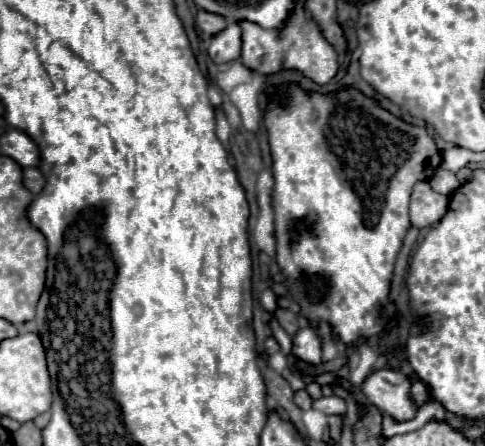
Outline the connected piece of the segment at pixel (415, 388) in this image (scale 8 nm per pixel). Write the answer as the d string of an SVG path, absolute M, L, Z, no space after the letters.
M411 380L411 398L415 398L415 402L419 402L419 406L429 402L429 390L427 390L425 382Z

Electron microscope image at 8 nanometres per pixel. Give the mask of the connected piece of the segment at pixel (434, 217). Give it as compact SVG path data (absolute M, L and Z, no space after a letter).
M417 182L411 194L411 204L409 204L409 216L411 216L411 226L425 228L443 218L447 212L449 198L441 196L431 190L427 182Z

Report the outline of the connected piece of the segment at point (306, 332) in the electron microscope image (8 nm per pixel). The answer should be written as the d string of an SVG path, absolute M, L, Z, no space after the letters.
M305 326L293 336L293 354L309 364L321 362L321 338L313 326Z

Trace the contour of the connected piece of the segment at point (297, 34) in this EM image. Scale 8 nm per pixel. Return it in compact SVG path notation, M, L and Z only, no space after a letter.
M297 6L297 10L293 12L293 16L289 18L289 22L285 24L285 28L281 32L263 30L251 22L239 22L239 26L243 28L241 62L253 72L271 76L281 70L297 70L305 78L313 80L315 84L329 84L339 70L339 54L321 36L317 24L309 18L304 6Z

